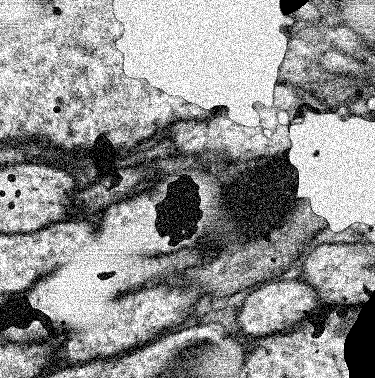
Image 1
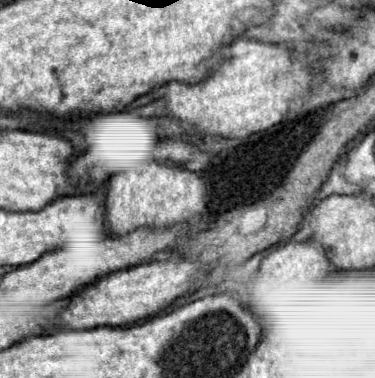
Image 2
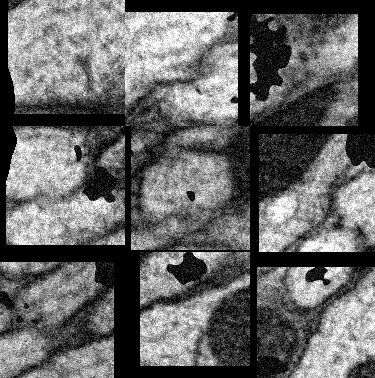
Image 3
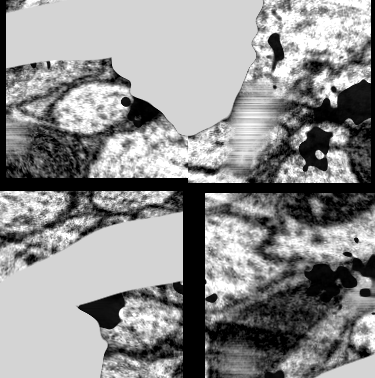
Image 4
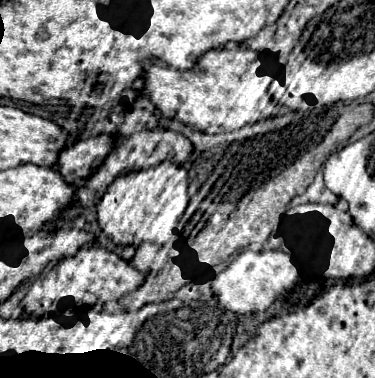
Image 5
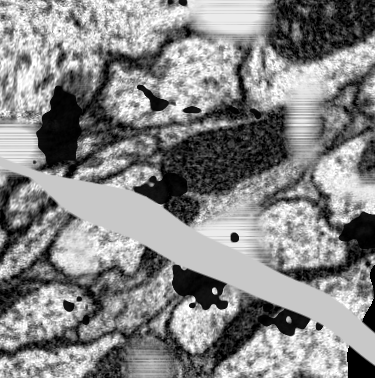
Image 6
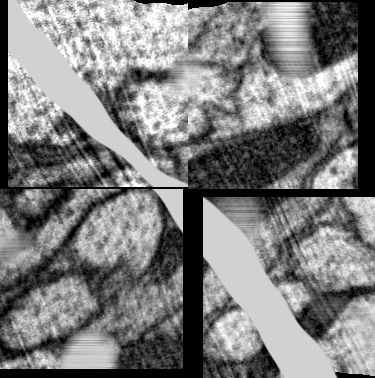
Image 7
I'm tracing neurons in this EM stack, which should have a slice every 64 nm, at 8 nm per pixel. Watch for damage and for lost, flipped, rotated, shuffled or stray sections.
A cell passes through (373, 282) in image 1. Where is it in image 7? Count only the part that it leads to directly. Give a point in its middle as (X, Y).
(332, 261)

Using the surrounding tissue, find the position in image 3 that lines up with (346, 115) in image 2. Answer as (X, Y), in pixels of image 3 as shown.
(345, 95)

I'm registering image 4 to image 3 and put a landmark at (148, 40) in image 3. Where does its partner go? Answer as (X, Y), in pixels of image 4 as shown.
(327, 21)

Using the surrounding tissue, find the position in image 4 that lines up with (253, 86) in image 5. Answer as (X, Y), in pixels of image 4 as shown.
(229, 250)

